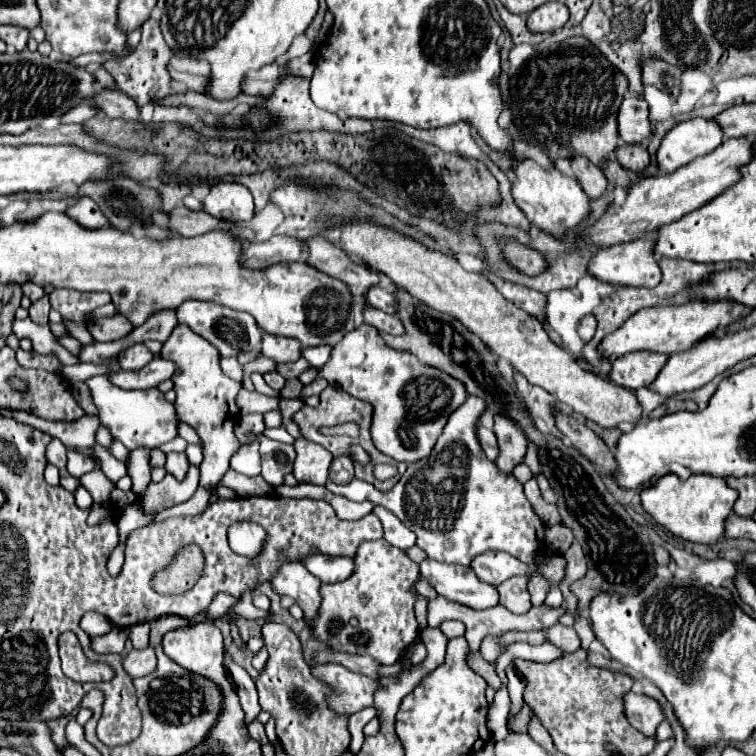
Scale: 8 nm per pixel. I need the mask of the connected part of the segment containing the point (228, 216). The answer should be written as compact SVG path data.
M219 182L211 186L211 192L203 200L205 212L219 220L247 222L255 214L251 192L237 182Z

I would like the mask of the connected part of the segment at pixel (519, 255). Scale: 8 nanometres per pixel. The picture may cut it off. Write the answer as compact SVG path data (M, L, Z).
M507 242L503 246L503 256L513 268L519 268L527 276L533 276L533 274L539 274L545 270L545 260L539 252L523 248L515 242Z

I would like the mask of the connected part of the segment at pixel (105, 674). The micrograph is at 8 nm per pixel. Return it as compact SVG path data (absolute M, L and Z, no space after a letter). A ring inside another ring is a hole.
M63 632L59 636L59 656L63 662L63 672L77 682L107 682L115 676L115 670L107 662L93 662L85 658L83 648L73 632Z

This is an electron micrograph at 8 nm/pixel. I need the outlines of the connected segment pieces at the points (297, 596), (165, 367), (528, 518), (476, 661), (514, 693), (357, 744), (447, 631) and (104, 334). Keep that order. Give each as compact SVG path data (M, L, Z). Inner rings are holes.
M285 562L279 570L279 574L271 580L277 594L291 596L303 610L303 620L311 622L315 620L319 608L321 608L321 582L307 572L307 568L301 562Z
M157 356L145 368L137 370L137 372L125 372L125 370L121 370L117 374L111 374L111 382L117 384L119 388L125 388L125 390L157 388L161 382L171 380L177 370L179 368L177 368L175 362Z
M469 396L465 404L449 416L431 456L411 464L387 494L357 478L349 484L327 482L325 486L333 494L341 494L349 500L371 500L391 510L409 530L417 534L417 546L437 562L457 562L469 566L475 556L487 550L499 550L531 564L535 552L543 548L545 524L525 498L523 484L513 474L497 470L495 462L487 460L477 440L477 422L483 412L485 402L479 396ZM441 478L453 478L455 484L459 484L459 490L443 492L439 486Z
M480 651L467 655L467 664L473 672L477 672L479 676L483 676L487 680L487 684L495 690L499 690L501 686L501 678L497 676L497 670L495 670L495 662L487 662L485 658L482 658Z
M511 664L505 668L505 674L507 674L507 686L509 686L511 702L513 702L509 714L513 714L513 712L521 706L521 702L523 702L523 688L525 688L525 682L521 680L521 676L515 672L515 668L513 668Z
M365 708L361 712L355 712L349 718L349 732L351 732L351 752L359 752L359 748L363 746L363 726L373 718L373 708Z
M458 620L445 621L440 625L439 628L448 639L460 637L465 634L465 626L461 621Z
M115 314L111 318L95 318L87 324L87 328L97 342L117 340L117 338L123 338L125 334L129 334L133 330L129 320L121 314Z

